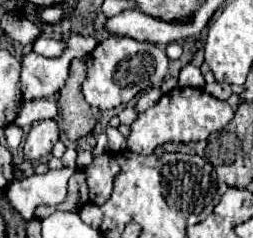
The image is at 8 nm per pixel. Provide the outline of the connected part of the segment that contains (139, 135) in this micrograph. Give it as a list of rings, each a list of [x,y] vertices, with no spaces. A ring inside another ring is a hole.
[[[173,88],[155,106],[139,114],[129,126],[131,132],[127,136],[127,148],[137,154],[151,154],[165,142],[199,142],[211,132],[223,130],[233,120],[233,114],[233,108],[225,100],[217,100],[201,88]]]

